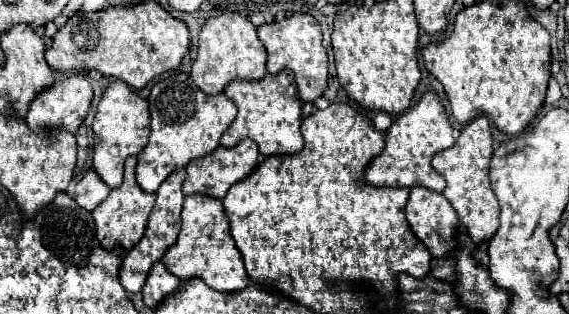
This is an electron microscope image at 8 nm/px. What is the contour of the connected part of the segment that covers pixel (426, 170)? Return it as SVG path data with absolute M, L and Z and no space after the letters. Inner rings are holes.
M425 93L421 101L399 115L385 131L385 149L371 159L365 169L365 181L377 187L413 187L423 185L433 191L445 189L445 177L431 167L431 157L455 143L449 117L435 93Z

